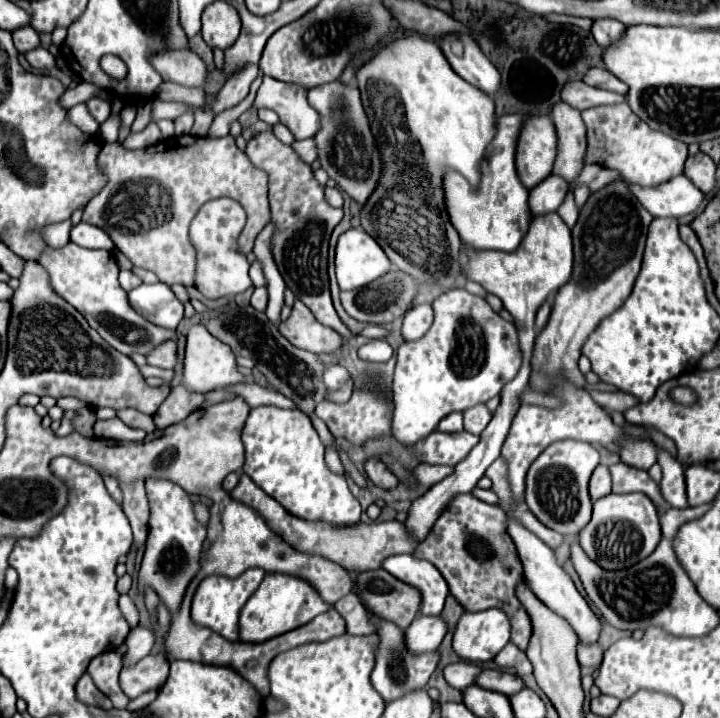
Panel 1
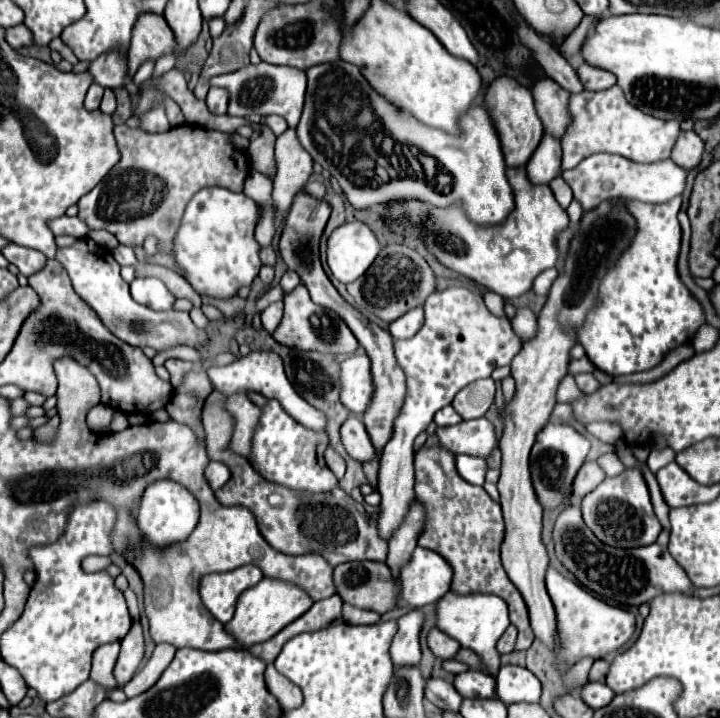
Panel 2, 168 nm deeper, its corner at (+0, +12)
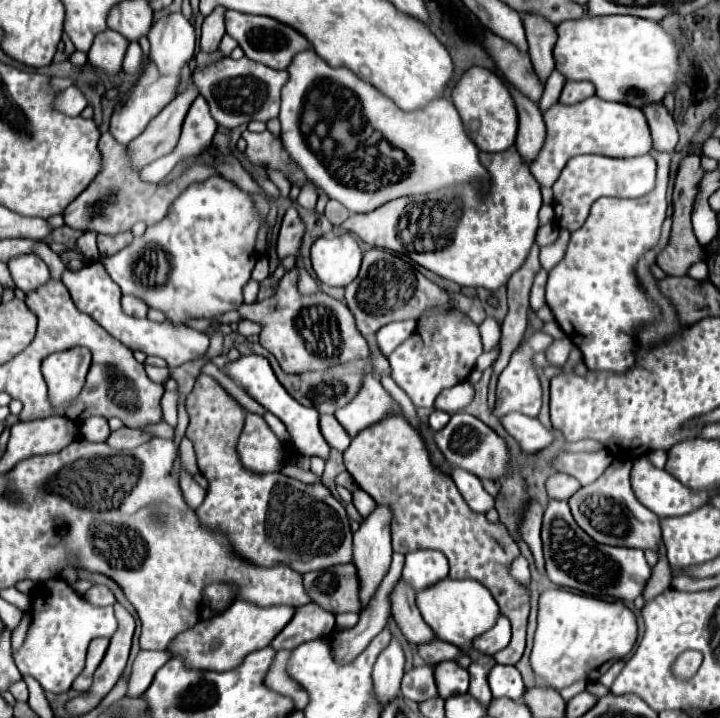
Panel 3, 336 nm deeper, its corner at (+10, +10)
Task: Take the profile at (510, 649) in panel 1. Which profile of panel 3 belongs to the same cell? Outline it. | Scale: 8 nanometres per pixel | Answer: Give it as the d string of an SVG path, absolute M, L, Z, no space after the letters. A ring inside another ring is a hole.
M499 616L493 630L487 630L485 636L481 634L479 638L475 638L473 646L477 650L481 650L483 654L493 656L499 650L503 650L509 644L509 640L511 640L511 624L509 624L509 620L505 616Z

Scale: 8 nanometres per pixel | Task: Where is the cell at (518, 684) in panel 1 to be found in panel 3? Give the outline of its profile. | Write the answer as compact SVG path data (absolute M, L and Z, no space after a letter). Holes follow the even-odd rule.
M433 640L425 646L419 646L419 654L427 664L439 664L445 660L459 658L459 648L449 642L443 642L443 640Z

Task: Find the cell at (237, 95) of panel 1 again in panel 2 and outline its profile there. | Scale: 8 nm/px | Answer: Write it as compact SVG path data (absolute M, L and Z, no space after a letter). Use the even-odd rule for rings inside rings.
M213 86L213 88L209 90L205 102L207 102L207 108L209 108L211 114L225 114L225 112L227 112L229 96L227 96L227 92L225 92L223 88L215 88L215 86Z

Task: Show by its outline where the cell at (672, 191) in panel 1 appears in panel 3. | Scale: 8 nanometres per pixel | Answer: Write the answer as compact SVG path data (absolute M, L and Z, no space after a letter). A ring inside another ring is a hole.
M575 156L567 162L561 176L553 184L555 200L555 222L559 228L569 228L569 232L581 228L589 216L591 204L601 196L617 198L641 198L655 188L657 162L653 156L637 158L609 158L609 156Z

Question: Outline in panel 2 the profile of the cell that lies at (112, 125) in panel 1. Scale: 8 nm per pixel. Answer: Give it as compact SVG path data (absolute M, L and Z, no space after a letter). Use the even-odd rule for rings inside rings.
M148 60L139 67L133 76L133 81L137 86L140 86L145 80L152 77L154 65L153 61Z

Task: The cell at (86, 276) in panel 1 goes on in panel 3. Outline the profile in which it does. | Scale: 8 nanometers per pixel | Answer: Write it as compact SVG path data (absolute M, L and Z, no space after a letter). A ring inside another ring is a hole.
M101 262L87 264L87 266L79 268L79 270L65 268L61 280L67 286L75 306L81 312L85 312L93 320L97 320L97 324L101 324L113 338L117 338L127 348L141 350L147 356L161 356L163 360L167 360L169 370L189 362L189 360L201 358L205 354L205 350L209 348L209 336L201 334L201 332L197 332L193 328L187 328L183 324L175 324L171 320L153 322L149 318L133 318L133 316L125 314L123 308L121 308L121 289L111 280L111 276L107 274L105 266L101 266Z

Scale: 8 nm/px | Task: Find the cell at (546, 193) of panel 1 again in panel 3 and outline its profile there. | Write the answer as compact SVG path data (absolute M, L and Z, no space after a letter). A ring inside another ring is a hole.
M509 86L515 102L517 102L517 112L521 114L521 130L517 134L517 152L521 154L525 164L533 164L545 144L545 122L543 122L543 114L539 110L539 106L529 104L529 100L523 94L517 94L517 90L513 90L513 86Z

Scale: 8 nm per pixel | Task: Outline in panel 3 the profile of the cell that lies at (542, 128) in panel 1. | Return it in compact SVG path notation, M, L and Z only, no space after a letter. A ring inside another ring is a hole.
M469 68L453 90L453 104L457 106L465 122L465 130L469 130L469 136L473 136L479 150L497 154L509 150L515 144L519 130L517 108L507 84L497 74L485 68Z

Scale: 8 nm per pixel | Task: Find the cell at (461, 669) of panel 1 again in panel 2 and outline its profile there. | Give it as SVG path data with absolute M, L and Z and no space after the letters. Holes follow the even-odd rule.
M431 628L431 632L427 634L427 644L431 648L431 652L443 660L451 660L457 650L461 648L455 640L451 640L445 632L441 632L439 628Z

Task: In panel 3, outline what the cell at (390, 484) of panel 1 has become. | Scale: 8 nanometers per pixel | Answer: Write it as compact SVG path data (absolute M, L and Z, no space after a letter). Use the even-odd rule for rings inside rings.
M327 414L321 416L321 434L329 442L329 446L339 452L345 452L351 444L351 436L345 434L345 428L337 422L335 416L327 416Z

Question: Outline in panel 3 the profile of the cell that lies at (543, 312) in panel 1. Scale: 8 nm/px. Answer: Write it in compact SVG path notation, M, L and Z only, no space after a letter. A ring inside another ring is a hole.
M561 230L559 240L555 242L555 246L549 246L549 248L543 248L543 250L541 250L539 260L541 260L541 268L543 268L543 270L549 272L549 270L563 258L567 240L569 240L569 230Z

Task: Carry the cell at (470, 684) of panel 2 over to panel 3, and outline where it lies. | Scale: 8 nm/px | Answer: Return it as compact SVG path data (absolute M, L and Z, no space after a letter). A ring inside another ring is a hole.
M443 662L441 666L435 666L435 678L439 696L443 700L455 694L465 694L469 690L469 672L457 666L457 662Z

